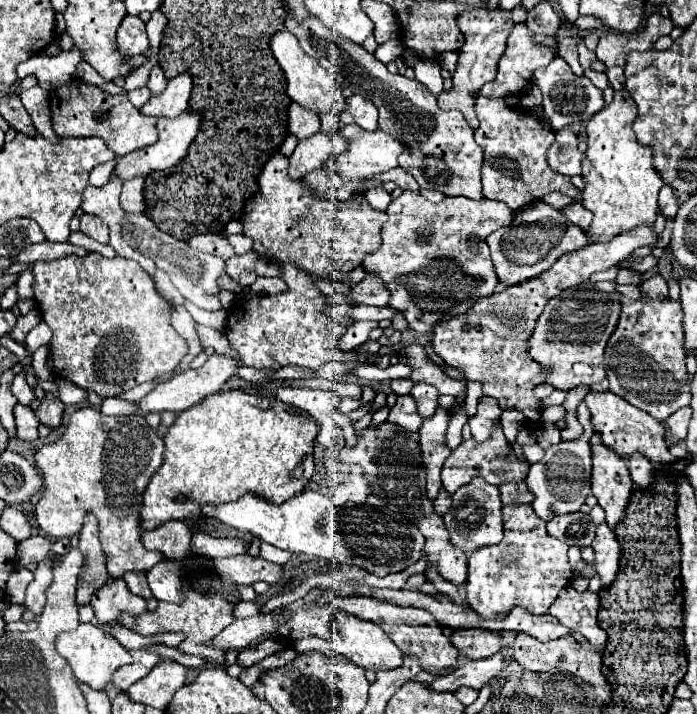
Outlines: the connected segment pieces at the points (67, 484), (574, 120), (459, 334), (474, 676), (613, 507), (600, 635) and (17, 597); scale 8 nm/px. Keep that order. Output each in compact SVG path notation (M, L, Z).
M84 407L72 413L70 425L66 427L64 435L60 441L44 445L36 453L36 465L44 475L44 491L40 501L36 503L36 521L38 527L54 537L54 539L64 539L64 537L74 537L80 533L84 515L94 513L98 519L98 531L100 531L100 543L102 551L106 557L106 569L112 579L124 577L128 571L150 571L156 563L162 561L160 551L148 551L144 549L140 541L140 511L138 507L142 505L142 495L156 473L156 469L162 465L162 439L150 425L142 419L130 417L106 417L100 411L92 407Z
M556 57L548 67L540 67L534 71L532 75L532 83L540 87L542 91L542 97L544 97L544 121L548 121L548 125L556 131L556 129L562 129L564 125L568 127L574 127L574 129L580 129L580 125L584 121L588 121L588 117L592 117L594 113L598 113L604 105L604 99L602 99L602 91L596 89L588 77L576 77L570 69L570 65L562 59L562 57Z
M652 227L632 229L616 237L616 241L584 245L578 251L564 253L550 269L542 275L522 281L512 287L504 287L490 297L478 297L474 305L464 313L440 321L434 327L432 349L434 353L450 367L458 369L464 381L482 383L482 397L492 397L498 401L500 409L518 409L526 415L532 427L538 427L542 421L542 405L540 399L532 393L538 383L544 383L548 377L548 369L538 365L528 355L528 339L536 327L538 315L544 311L544 305L560 295L560 291L580 285L590 279L592 273L614 267L618 261L632 255L634 249L644 245L654 245L658 237Z
M500 653L488 657L488 659L478 659L478 661L468 661L466 665L458 667L456 671L438 677L430 683L424 683L428 689L436 693L454 693L460 687L470 687L470 689L482 689L492 677L496 677L506 661L502 659Z
M598 433L592 437L592 493L598 499L598 505L606 511L606 523L610 529L614 529L622 517L624 517L624 509L630 501L632 495L632 479L628 477L628 469L622 457L616 457L616 453L612 453L612 449L604 449L604 445L600 445L600 437Z
M566 587L560 591L560 597L550 607L550 615L556 617L562 625L566 625L570 631L580 633L584 639L588 639L598 649L604 649L606 643L606 631L598 627L596 615L598 615L600 599L596 593L584 591L578 593L572 587Z
M18 567L10 575L8 579L8 587L6 587L6 593L8 593L8 601L10 603L24 603L24 591L28 587L28 583L33 581L34 575L26 567Z

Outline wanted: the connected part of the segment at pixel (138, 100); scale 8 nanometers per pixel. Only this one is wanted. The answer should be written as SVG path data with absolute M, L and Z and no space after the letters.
M144 87L144 89L134 89L134 91L128 93L128 99L130 99L130 103L132 103L136 109L140 109L140 107L150 99L150 89L148 89L148 87Z

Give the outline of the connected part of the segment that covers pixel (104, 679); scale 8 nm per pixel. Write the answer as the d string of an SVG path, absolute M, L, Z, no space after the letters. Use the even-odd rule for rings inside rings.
M82 623L82 625L78 625L76 631L62 633L62 637L58 637L58 641L56 641L56 649L70 663L76 679L90 685L96 691L104 691L112 683L114 671L132 663L128 649L124 649L112 635L106 635L104 629L100 629L92 623Z

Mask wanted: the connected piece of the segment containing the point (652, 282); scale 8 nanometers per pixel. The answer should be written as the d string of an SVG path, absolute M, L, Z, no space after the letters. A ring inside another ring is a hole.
M654 275L652 279L648 279L640 285L640 291L644 297L650 297L650 299L666 299L668 297L668 281L662 275Z

